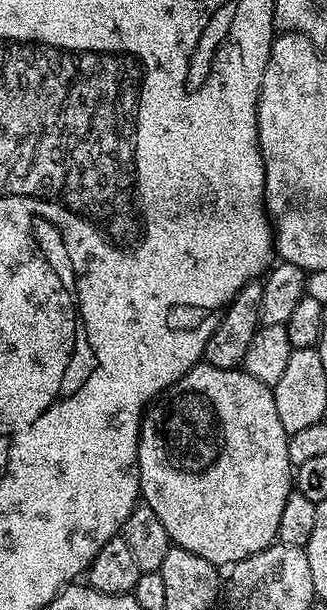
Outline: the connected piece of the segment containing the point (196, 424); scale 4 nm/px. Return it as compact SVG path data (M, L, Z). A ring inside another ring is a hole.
M199 362L191 367L173 387L169 387L145 410L140 420L140 440L138 441L138 465L140 466L140 493L142 502L150 505L154 513L158 513L158 521L166 528L166 533L175 546L190 549L190 553L198 553L198 557L206 557L206 561L217 565L231 565L266 549L277 542L278 520L282 518L282 508L286 505L286 497L294 490L294 468L288 459L288 434L282 429L282 421L278 418L278 405L274 405L273 388L262 381L250 377L242 369L218 369L206 362Z

